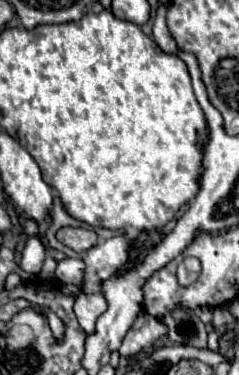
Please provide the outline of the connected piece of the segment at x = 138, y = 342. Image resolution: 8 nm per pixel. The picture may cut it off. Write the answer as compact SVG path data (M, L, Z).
M141 312L135 320L135 324L129 328L129 332L123 338L123 344L119 346L119 356L125 358L133 358L135 354L139 354L143 348L153 346L159 338L167 336L167 326L159 320L153 318L147 312Z

